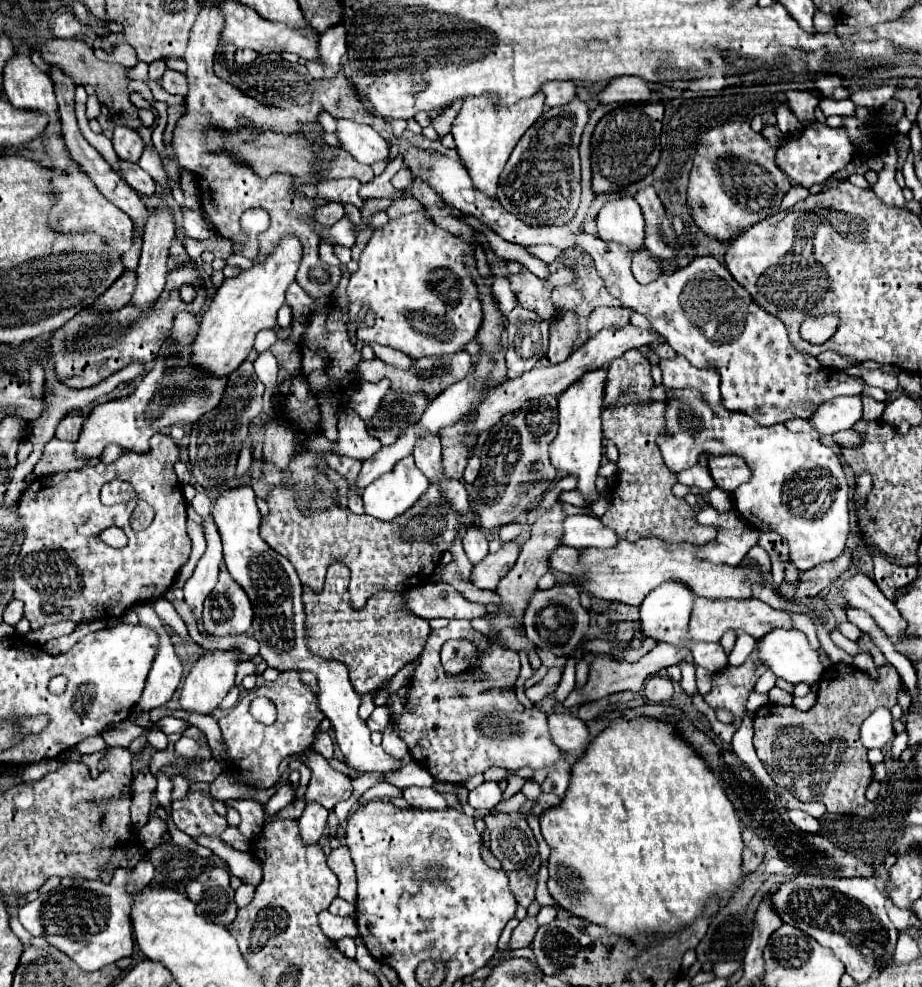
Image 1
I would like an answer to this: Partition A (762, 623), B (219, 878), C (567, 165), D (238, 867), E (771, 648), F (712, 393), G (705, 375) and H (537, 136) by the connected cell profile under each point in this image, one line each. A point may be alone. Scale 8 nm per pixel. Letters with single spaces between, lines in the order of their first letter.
A
B
C H
D
E
F G

